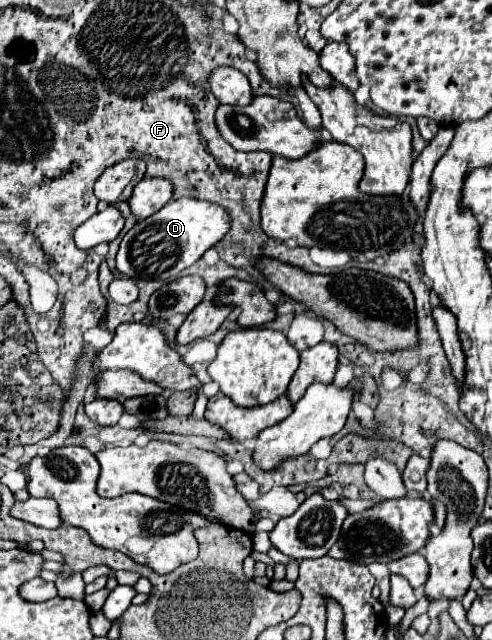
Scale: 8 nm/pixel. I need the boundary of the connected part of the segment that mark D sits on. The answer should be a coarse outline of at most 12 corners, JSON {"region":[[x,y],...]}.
{"region":[[175,198],[121,240],[117,270],[173,280],[229,232],[219,204]]}

